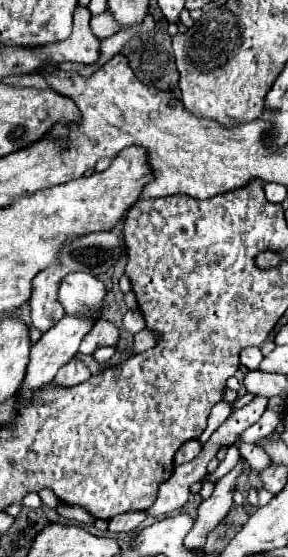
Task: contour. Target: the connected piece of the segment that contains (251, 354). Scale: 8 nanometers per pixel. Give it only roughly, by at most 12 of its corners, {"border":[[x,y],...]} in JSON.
{"border":[[246,347],[240,363],[250,371],[258,367],[262,353],[258,347]]}

